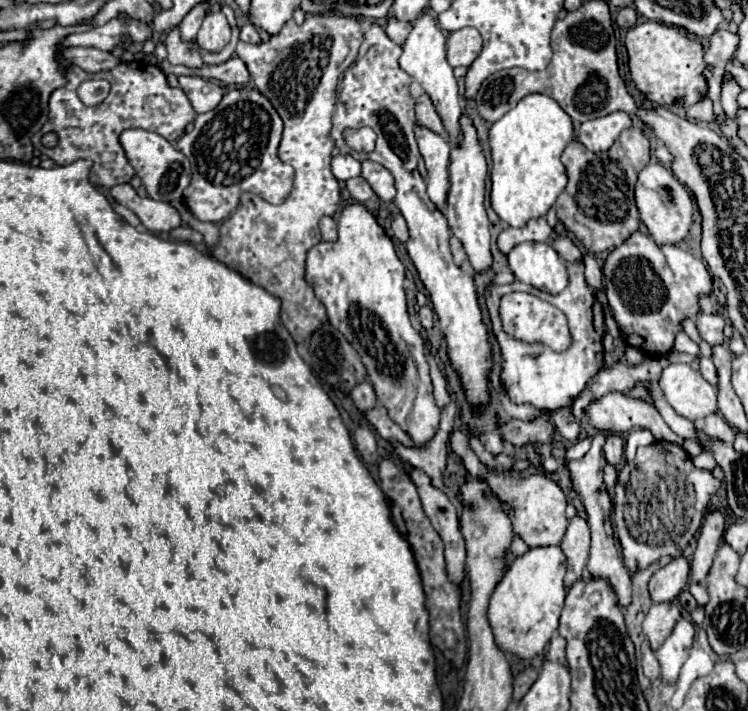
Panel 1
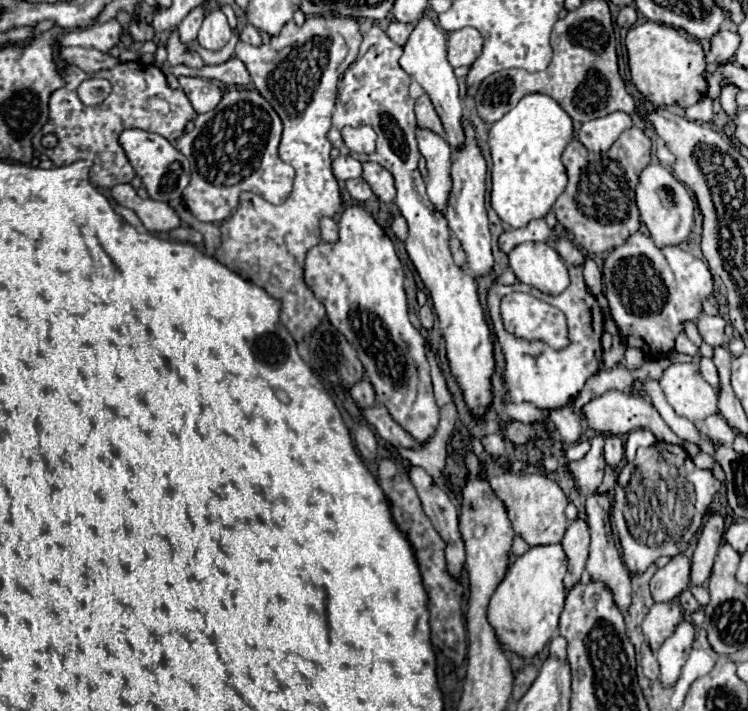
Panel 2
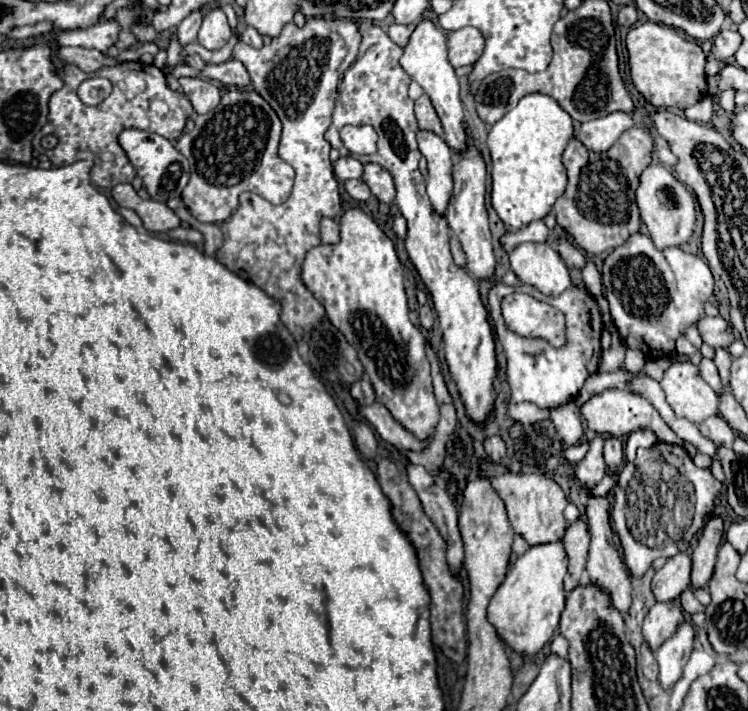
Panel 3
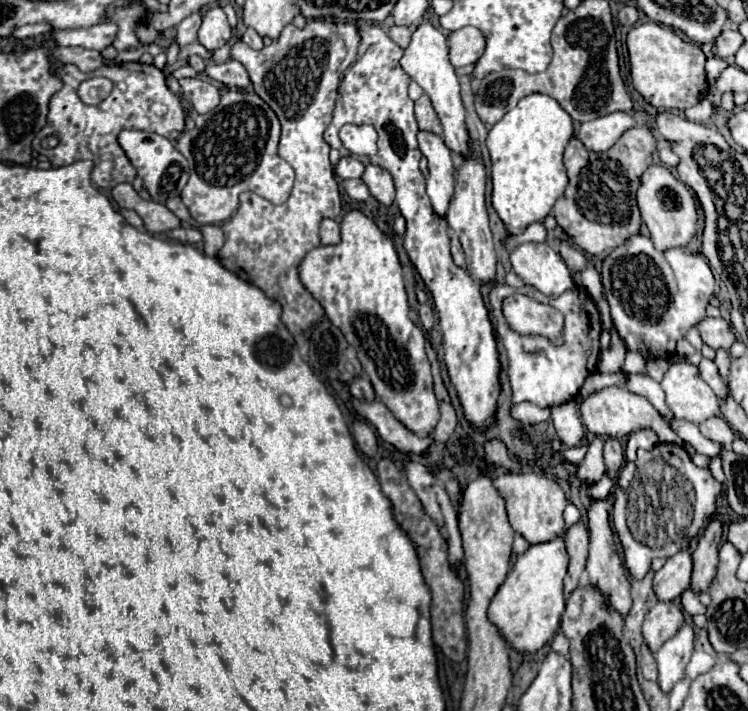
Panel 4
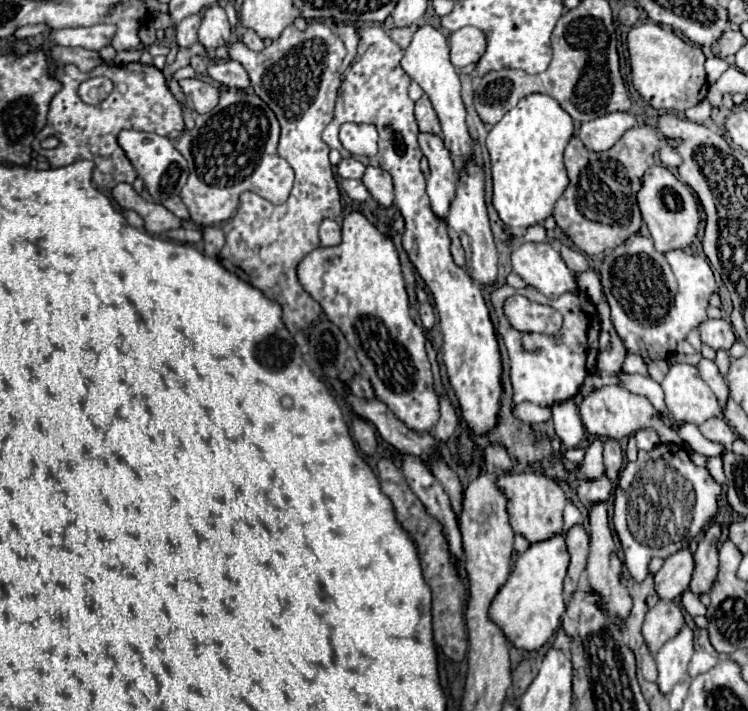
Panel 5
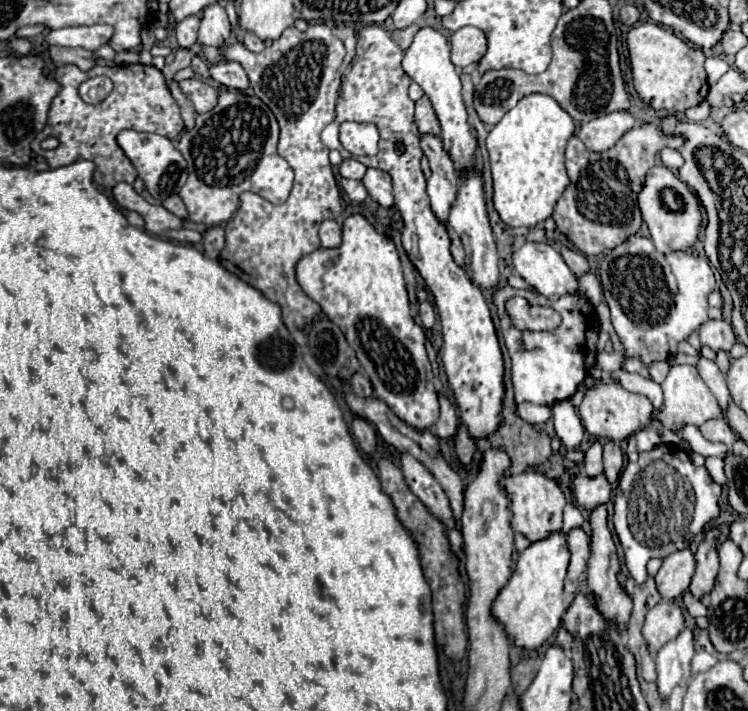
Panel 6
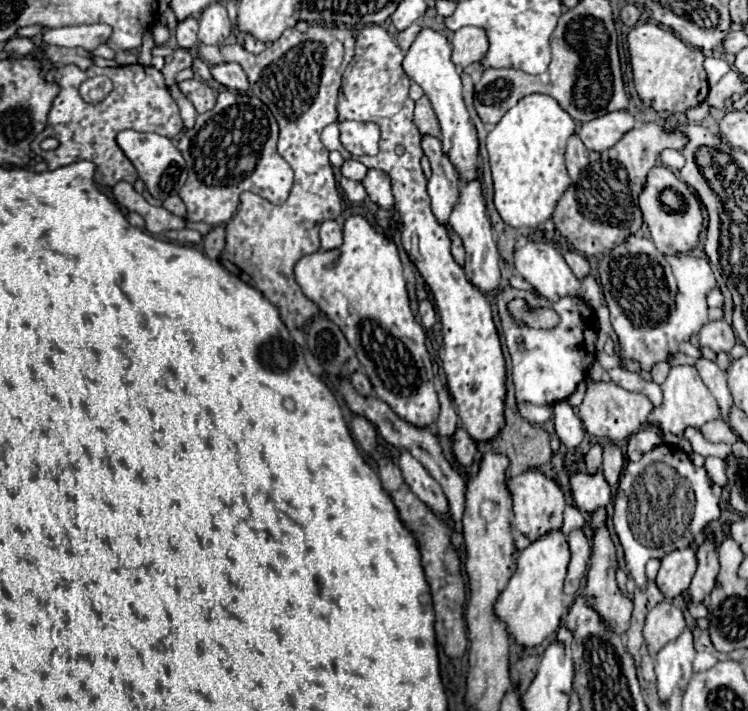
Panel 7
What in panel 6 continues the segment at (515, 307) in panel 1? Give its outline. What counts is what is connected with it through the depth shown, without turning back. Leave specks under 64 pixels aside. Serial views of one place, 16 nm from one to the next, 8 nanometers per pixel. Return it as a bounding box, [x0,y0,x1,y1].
[506,296,560,332]

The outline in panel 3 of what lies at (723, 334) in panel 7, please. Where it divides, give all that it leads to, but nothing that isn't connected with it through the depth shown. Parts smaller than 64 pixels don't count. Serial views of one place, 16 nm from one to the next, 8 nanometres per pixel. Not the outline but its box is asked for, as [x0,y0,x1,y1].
[698,316,730,348]

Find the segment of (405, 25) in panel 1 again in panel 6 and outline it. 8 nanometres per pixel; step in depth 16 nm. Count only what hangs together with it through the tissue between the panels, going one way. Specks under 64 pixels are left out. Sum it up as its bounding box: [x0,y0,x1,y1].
[390,24,418,50]

